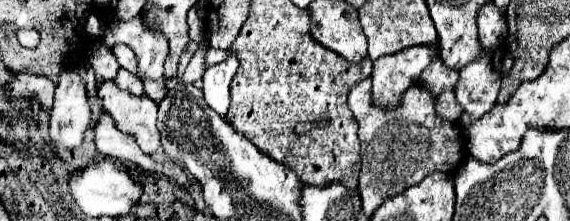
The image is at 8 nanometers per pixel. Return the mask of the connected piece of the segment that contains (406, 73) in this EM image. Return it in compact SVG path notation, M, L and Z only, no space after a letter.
M411 46L403 52L383 56L373 62L373 98L383 108L393 108L405 88L419 80L419 74L439 56L437 48Z

